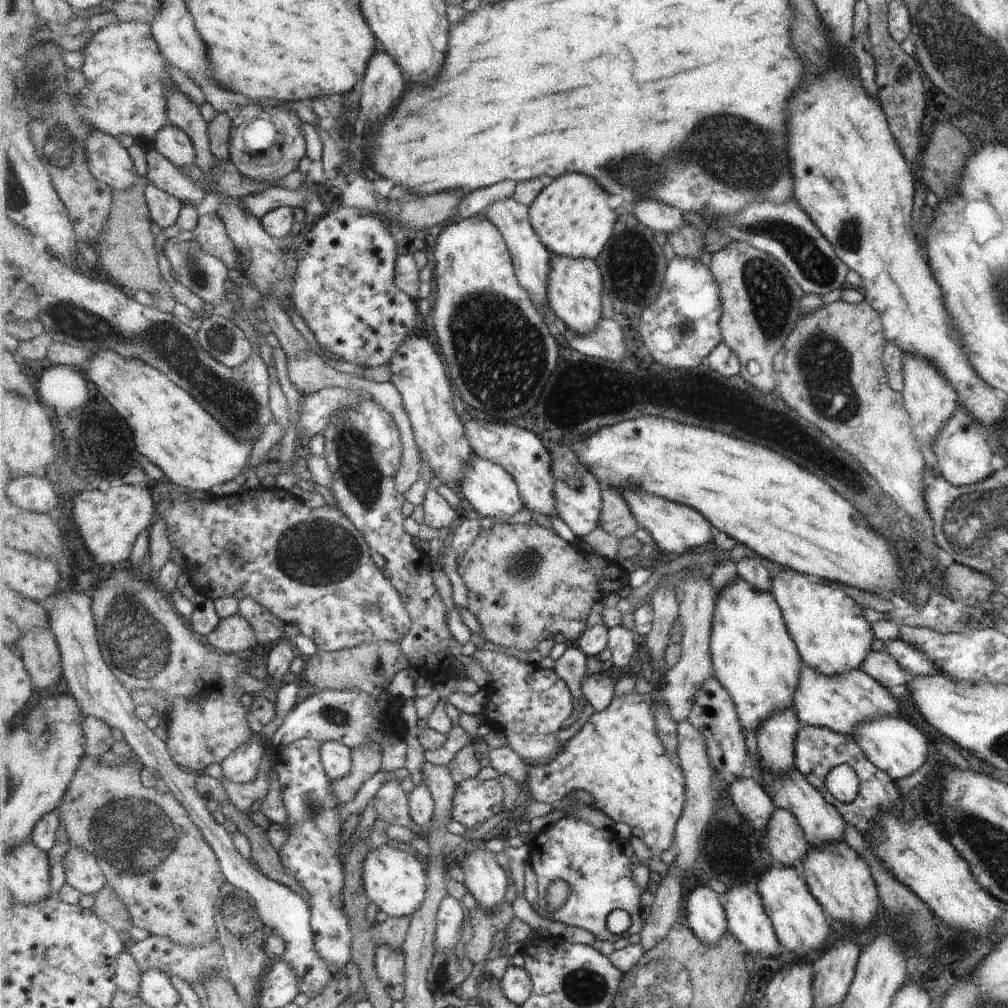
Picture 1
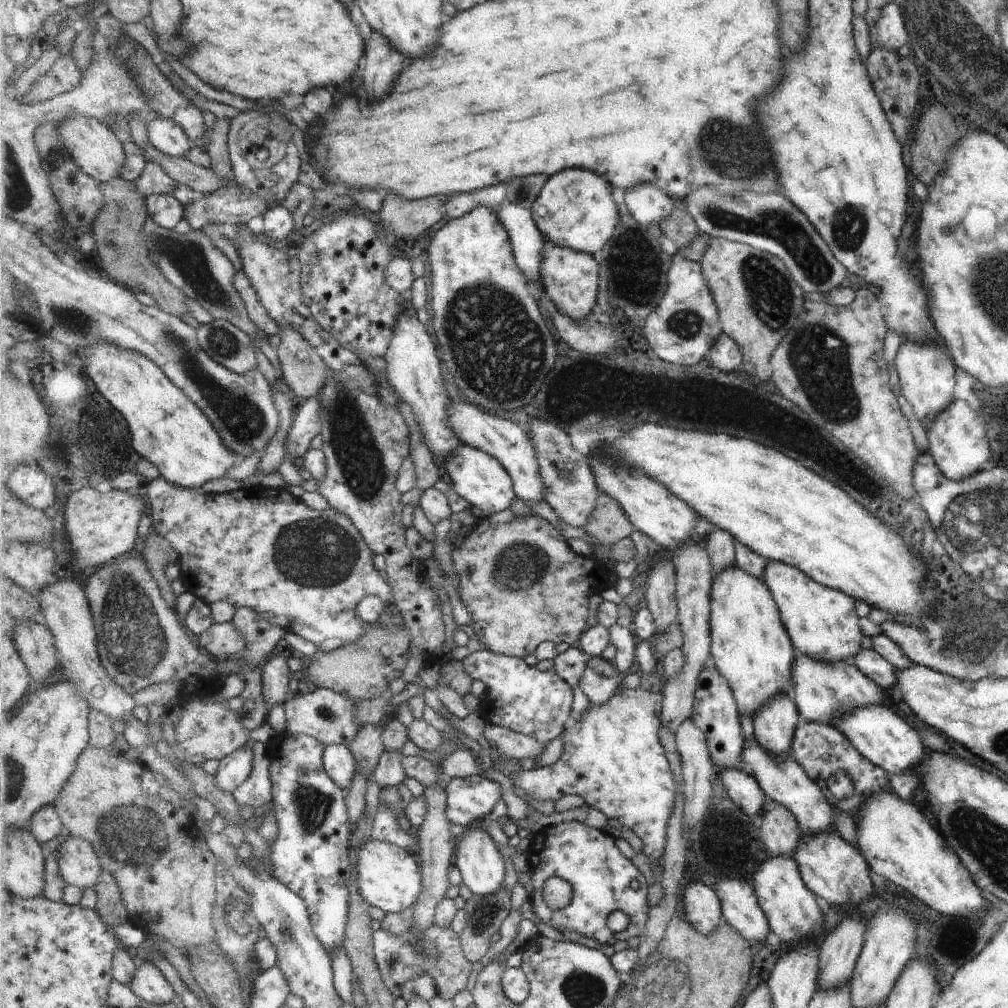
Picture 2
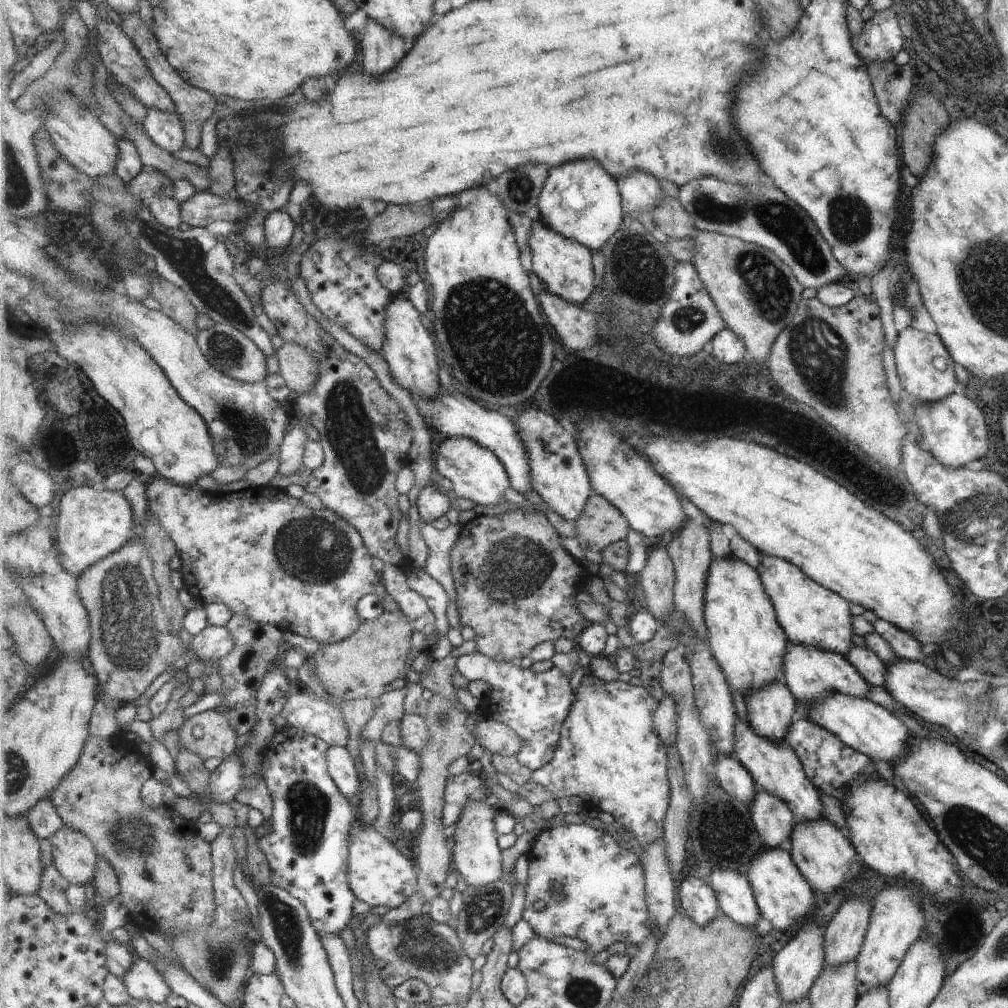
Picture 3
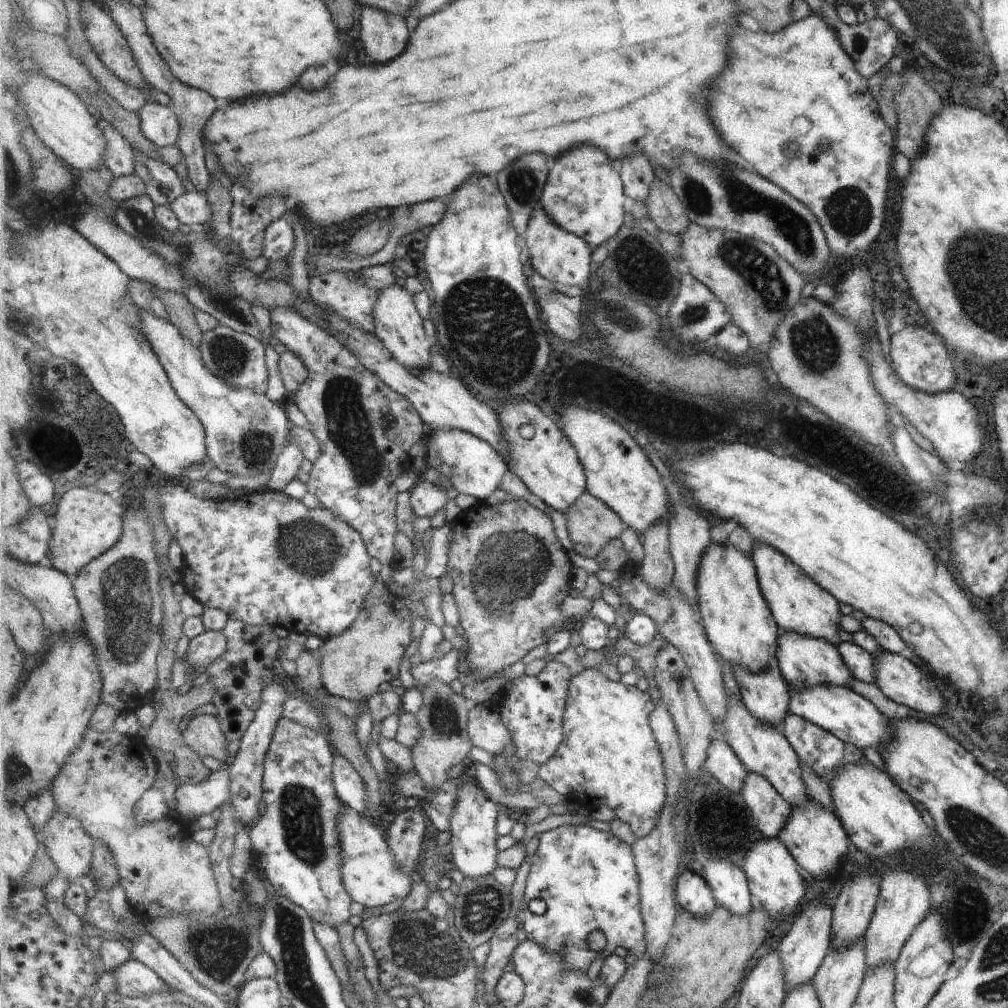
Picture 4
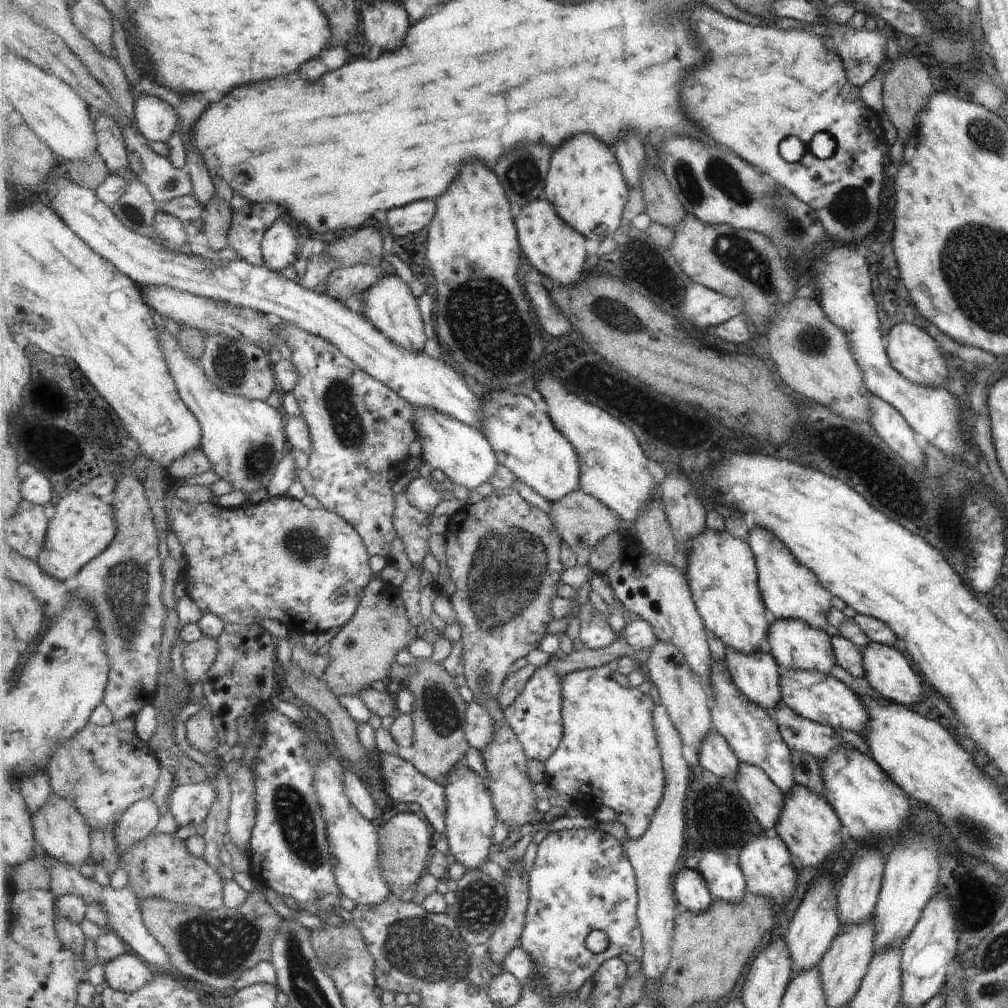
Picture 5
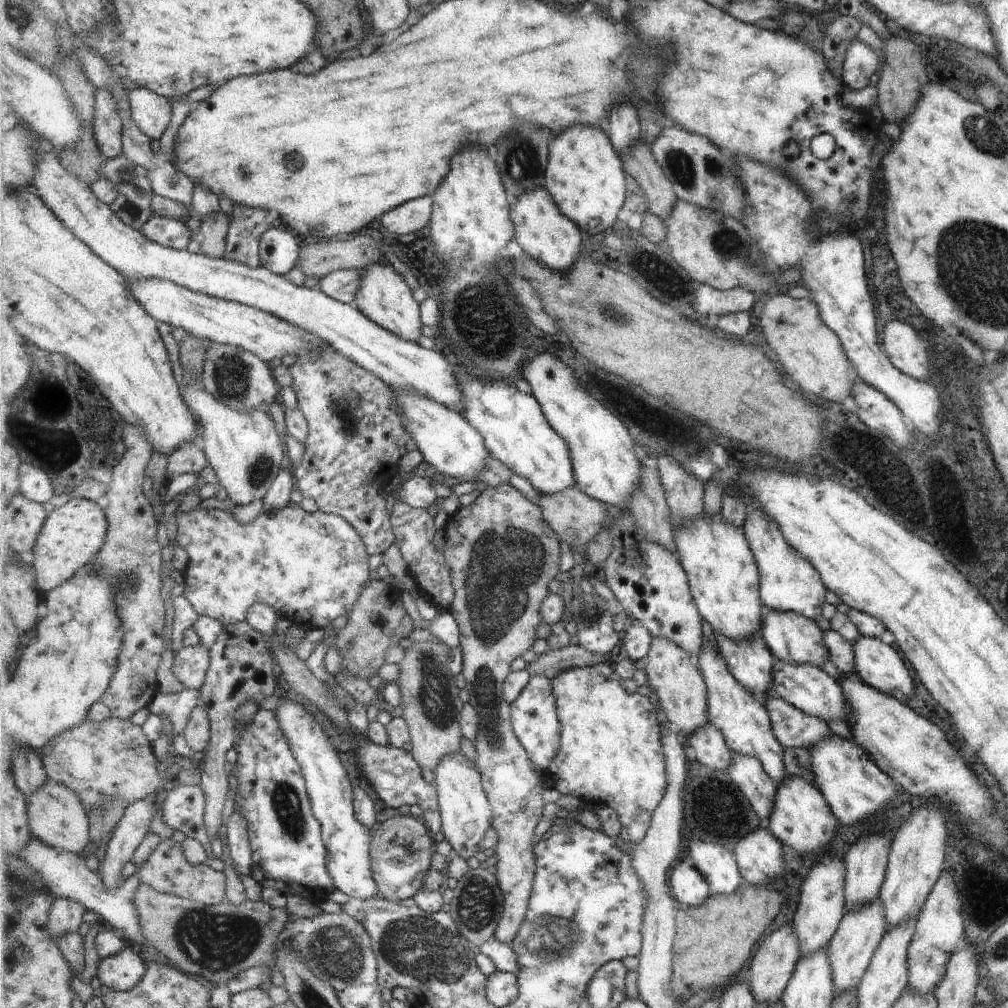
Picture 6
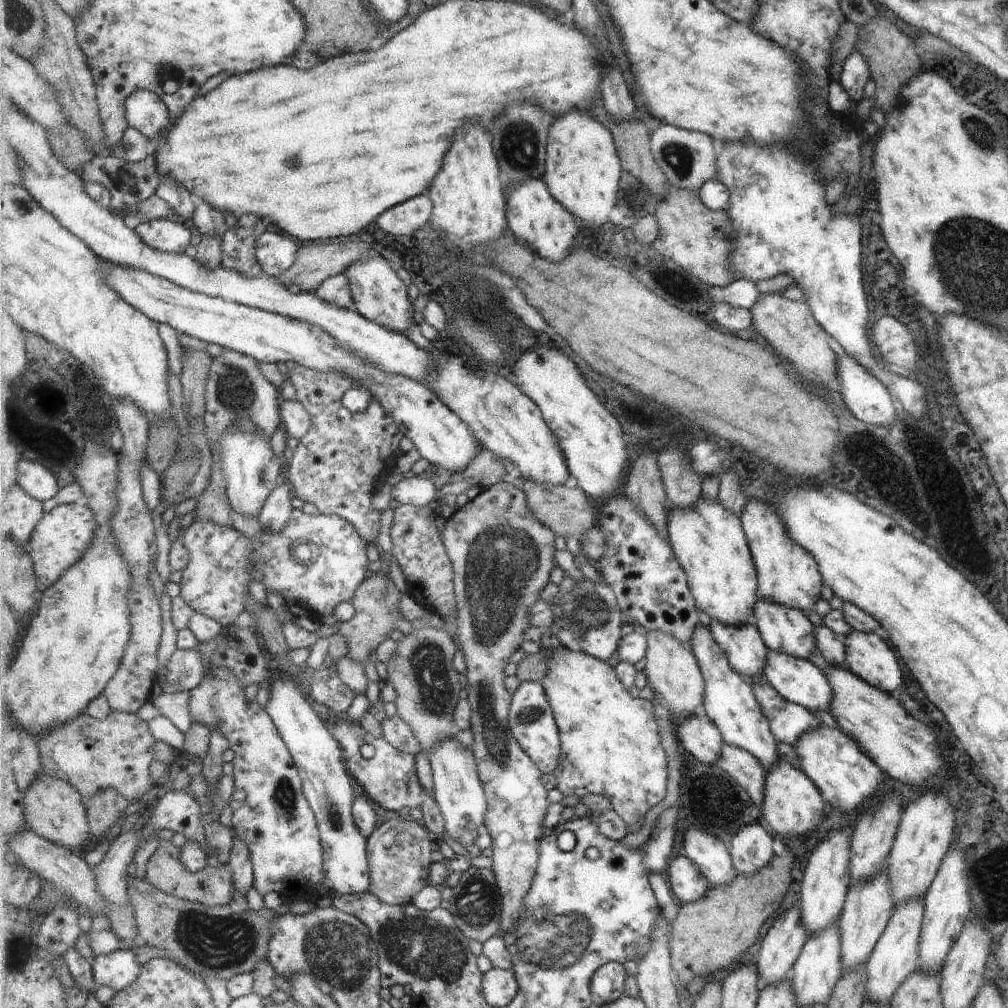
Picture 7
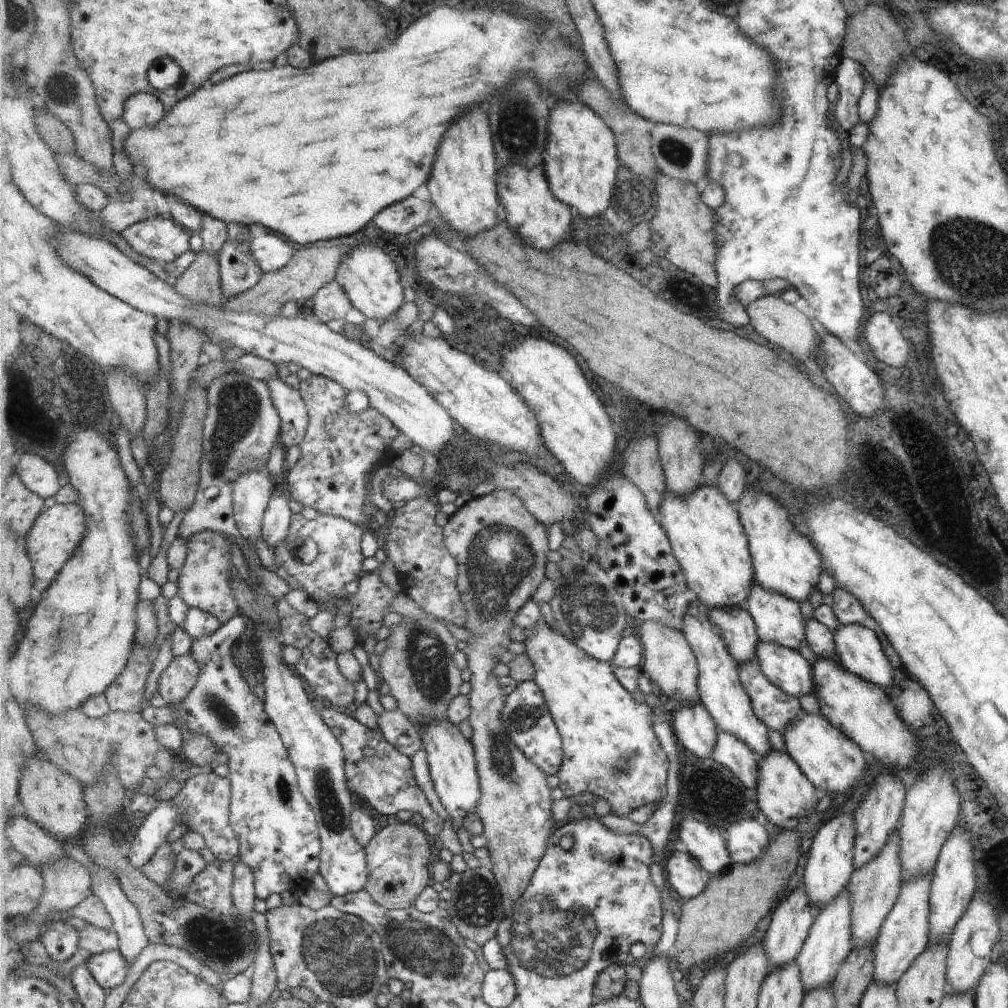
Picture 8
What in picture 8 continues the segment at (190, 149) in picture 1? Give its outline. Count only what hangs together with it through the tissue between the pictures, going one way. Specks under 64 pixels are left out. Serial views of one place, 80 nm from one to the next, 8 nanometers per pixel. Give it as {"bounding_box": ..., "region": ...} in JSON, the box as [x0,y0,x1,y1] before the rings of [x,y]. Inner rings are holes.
{"bounding_box":[122,93,168,130],"region":[[[135,93],[124,104],[122,120],[130,130],[159,124],[168,111],[163,102],[150,93]]]}

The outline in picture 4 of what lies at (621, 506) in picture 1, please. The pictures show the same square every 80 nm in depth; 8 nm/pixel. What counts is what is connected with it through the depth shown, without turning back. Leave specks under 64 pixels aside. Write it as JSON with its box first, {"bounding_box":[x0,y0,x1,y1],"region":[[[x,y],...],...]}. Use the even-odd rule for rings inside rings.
{"bounding_box":[563,491,628,559],"region":[[[585,491],[563,514],[566,518],[568,538],[573,544],[573,549],[588,559],[595,558],[610,540],[619,539],[628,527],[618,512],[589,491]]]}

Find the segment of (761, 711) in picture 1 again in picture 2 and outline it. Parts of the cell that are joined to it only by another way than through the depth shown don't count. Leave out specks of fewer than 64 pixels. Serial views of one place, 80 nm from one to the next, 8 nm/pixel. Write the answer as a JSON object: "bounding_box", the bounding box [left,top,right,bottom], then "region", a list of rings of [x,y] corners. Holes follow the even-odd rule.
{"bounding_box":[711,564,794,718],"region":[[[736,564],[716,572],[711,589],[712,617],[712,655],[715,666],[727,679],[735,700],[738,701],[739,712],[753,718],[761,706],[771,698],[783,693],[790,695],[790,674],[793,672],[794,645],[791,644],[786,625],[781,620],[778,604],[771,594],[770,588],[763,578],[753,576]]]}

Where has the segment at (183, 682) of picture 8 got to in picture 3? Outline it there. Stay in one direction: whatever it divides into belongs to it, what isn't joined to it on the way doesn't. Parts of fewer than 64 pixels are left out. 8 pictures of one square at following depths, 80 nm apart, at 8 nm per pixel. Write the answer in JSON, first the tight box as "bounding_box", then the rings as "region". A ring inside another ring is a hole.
{"bounding_box":[191,625,235,662],"region":[[[209,625],[200,635],[192,637],[191,648],[196,658],[213,662],[230,655],[235,648],[235,641],[226,626]]]}

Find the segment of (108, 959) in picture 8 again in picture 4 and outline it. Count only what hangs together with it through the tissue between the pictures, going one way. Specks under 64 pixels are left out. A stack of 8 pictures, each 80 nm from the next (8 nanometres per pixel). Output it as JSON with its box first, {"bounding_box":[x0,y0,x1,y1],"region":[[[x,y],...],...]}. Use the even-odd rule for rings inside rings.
{"bounding_box":[111,958,169,997],"region":[[[135,958],[129,959],[111,973],[117,979],[118,992],[123,997],[149,996],[169,989],[168,984],[154,970]]]}

